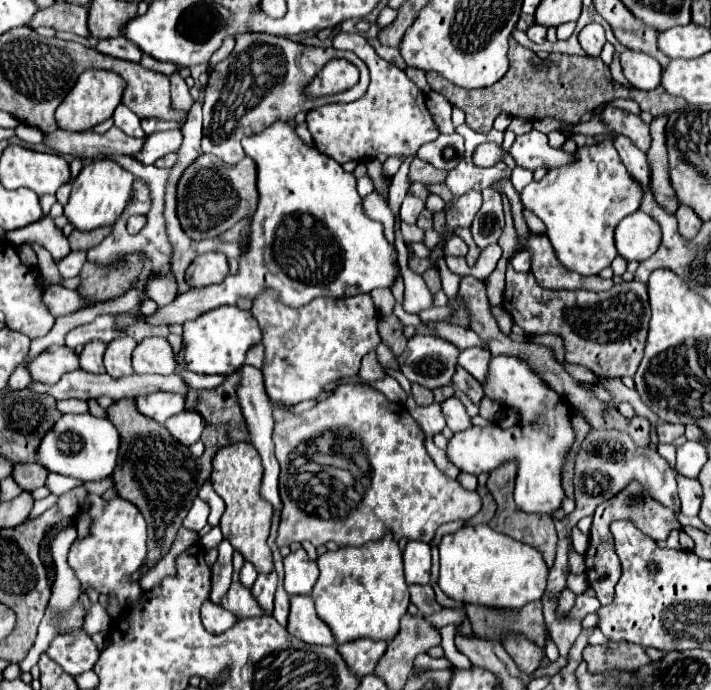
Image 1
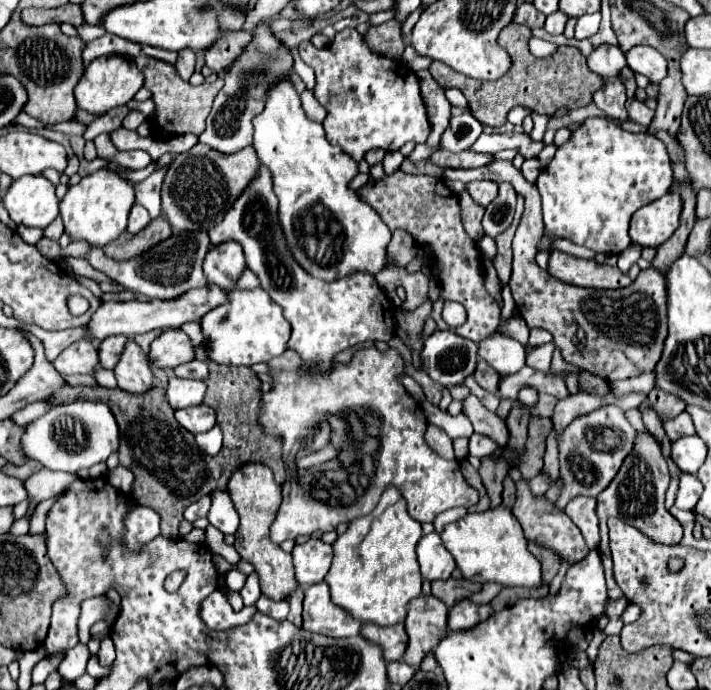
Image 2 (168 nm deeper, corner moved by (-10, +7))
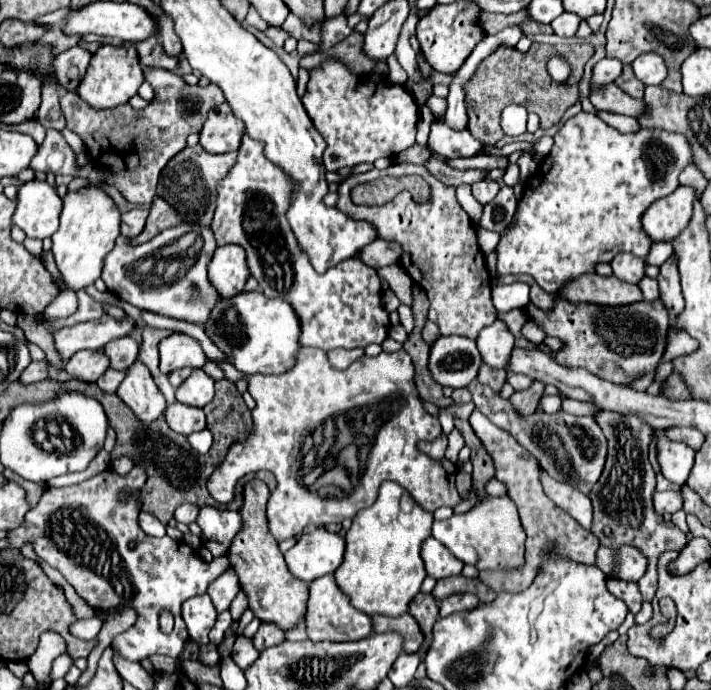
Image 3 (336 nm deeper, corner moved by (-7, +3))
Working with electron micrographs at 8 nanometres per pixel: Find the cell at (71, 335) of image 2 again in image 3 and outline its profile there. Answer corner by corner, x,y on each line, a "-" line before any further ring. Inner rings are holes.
32,361
26,369
24,369
24,373
20,375
20,383
24,383
24,385
30,385
30,383
38,383
38,381
42,381
42,379
46,379
48,377
48,373
46,373
46,363
44,361

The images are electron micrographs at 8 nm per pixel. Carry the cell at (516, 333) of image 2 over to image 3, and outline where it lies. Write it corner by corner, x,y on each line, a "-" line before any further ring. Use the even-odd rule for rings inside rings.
528,321
528,323
524,325
524,329
522,329
522,333
524,333
524,337
526,337
528,341
532,341
534,345
538,345
538,343
542,343
542,341
544,341
544,337
546,337
546,333
544,333
544,329
542,329
540,325
536,325
536,321

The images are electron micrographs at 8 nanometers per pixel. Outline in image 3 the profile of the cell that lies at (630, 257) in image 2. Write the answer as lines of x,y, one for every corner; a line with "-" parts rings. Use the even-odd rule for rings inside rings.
618,253
610,265
614,269
614,275
622,281
638,283
644,277
644,261
632,253

